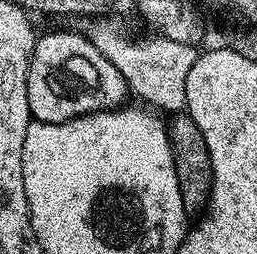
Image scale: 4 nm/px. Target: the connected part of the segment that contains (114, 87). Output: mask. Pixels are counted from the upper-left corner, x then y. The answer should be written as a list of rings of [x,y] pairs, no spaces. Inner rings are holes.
[[[79,31],[41,33],[35,39],[28,72],[28,104],[35,121],[66,123],[96,111],[117,109],[129,92],[120,70]]]

